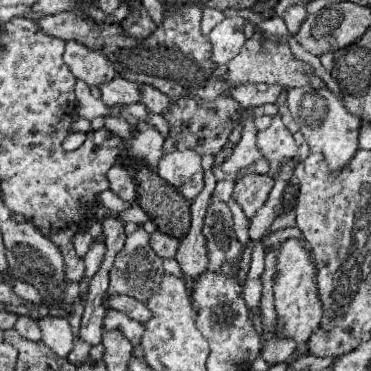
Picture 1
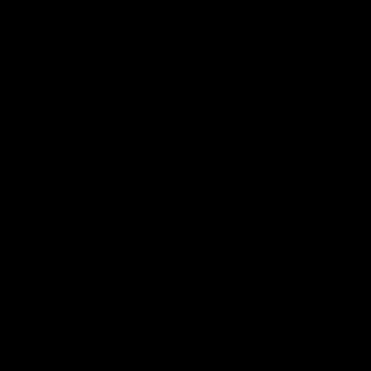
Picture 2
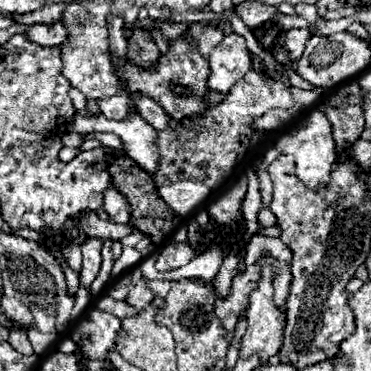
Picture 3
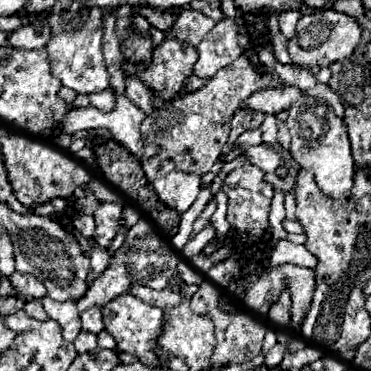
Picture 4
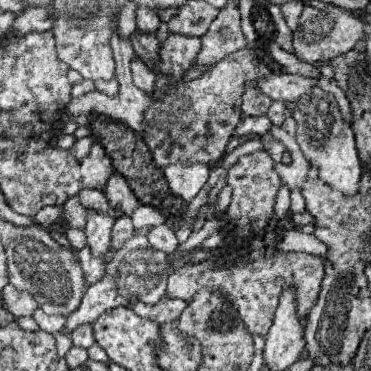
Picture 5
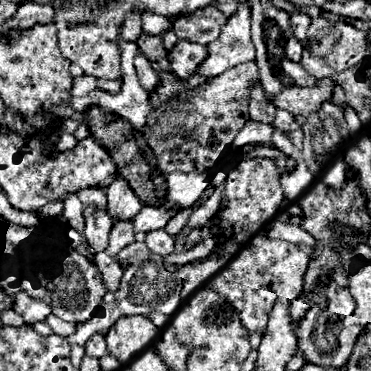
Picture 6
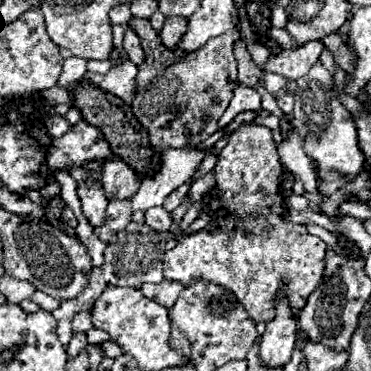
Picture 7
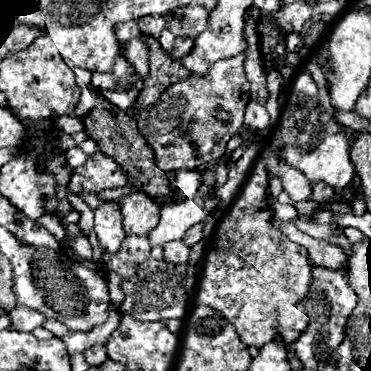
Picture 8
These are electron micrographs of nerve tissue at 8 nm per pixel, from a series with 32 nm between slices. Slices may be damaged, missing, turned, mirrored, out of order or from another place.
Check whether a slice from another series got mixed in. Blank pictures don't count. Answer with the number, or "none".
none

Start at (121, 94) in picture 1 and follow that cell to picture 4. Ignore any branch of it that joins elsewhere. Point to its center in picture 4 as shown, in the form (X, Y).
(104, 101)

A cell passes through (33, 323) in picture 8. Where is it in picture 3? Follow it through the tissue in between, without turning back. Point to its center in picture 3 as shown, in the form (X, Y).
(18, 313)

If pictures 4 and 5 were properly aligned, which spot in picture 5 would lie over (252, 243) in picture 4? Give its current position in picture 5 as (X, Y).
(256, 237)

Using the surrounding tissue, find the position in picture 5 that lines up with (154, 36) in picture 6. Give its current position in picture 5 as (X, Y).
(148, 35)

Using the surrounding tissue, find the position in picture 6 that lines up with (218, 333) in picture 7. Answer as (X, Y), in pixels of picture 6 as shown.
(212, 346)

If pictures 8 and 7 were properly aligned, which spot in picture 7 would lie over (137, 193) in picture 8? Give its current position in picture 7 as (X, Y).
(119, 161)

